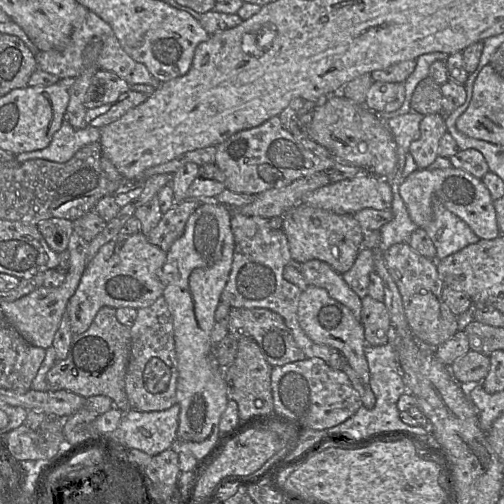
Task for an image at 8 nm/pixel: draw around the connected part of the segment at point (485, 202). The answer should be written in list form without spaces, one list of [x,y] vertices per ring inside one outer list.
[[[418,169],[402,181],[399,193],[417,228],[423,229],[433,220],[432,198],[438,197],[445,208],[462,219],[480,239],[492,240],[501,235],[489,190],[481,179],[462,169]]]

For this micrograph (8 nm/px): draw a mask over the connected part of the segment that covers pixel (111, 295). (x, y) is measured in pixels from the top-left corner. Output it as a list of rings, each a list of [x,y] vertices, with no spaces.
[[[142,233],[118,234],[104,244],[87,265],[75,293],[67,304],[66,314],[73,334],[87,331],[102,307],[139,309],[151,306],[163,294],[161,272],[167,253],[151,244]]]

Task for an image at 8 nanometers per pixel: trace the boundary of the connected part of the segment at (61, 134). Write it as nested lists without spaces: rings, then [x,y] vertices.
[[[64,119],[61,128],[53,135],[50,144],[41,150],[23,152],[15,156],[15,161],[23,163],[31,159],[45,159],[57,163],[66,163],[84,146],[99,142],[100,129],[88,125],[84,129],[75,129]]]

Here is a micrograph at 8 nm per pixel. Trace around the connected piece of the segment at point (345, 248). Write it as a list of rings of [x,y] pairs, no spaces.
[[[299,203],[283,215],[282,230],[287,237],[293,263],[320,260],[341,275],[350,270],[363,249],[364,230],[352,214],[338,214]]]

